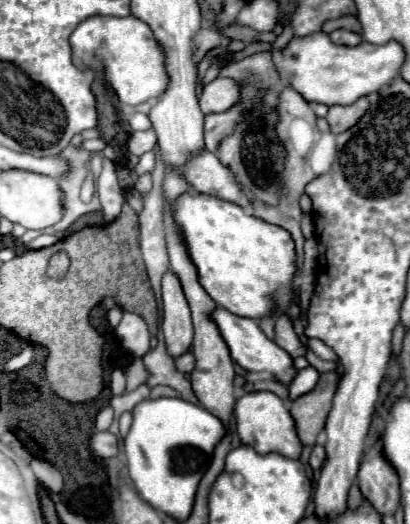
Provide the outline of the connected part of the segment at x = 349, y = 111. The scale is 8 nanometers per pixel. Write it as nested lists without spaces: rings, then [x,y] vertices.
[[[359,98],[357,102],[349,104],[349,106],[331,106],[329,114],[325,116],[329,122],[329,130],[333,134],[341,134],[341,132],[349,130],[353,124],[357,124],[357,120],[365,114],[367,108],[369,108],[367,98]]]

